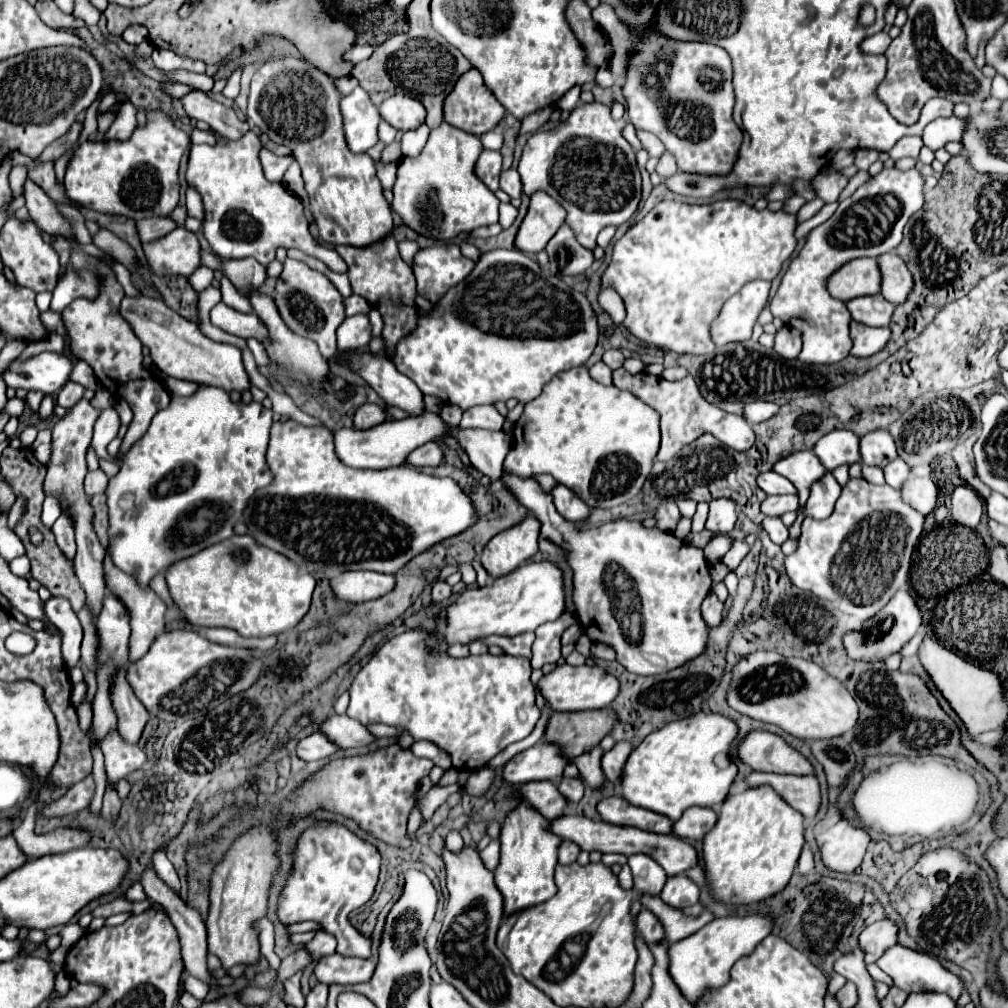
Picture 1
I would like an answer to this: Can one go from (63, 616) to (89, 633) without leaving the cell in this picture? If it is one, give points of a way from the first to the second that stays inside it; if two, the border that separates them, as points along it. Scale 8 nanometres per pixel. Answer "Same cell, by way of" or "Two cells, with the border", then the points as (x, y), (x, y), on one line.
Two cells, with the border (77, 614), (80, 625), (83, 629), (80, 665)

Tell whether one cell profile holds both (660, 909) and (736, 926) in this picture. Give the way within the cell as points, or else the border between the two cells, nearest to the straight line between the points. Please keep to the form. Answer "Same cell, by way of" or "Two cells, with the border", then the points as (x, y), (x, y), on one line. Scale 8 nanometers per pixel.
Two cells, with the border (669, 944), (681, 941), (692, 935), (692, 933), (697, 933), (698, 929), (701, 929), (706, 923), (713, 921), (715, 918)

